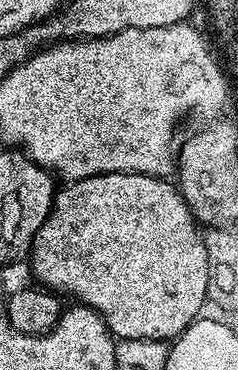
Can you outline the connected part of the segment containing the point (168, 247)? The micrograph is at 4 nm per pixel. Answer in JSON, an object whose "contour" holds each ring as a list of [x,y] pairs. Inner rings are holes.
{"contour":[[[105,173],[104,175],[85,177],[76,183],[67,183],[60,186],[56,190],[55,200],[51,206],[49,217],[45,217],[41,229],[37,229],[35,240],[31,243],[29,264],[31,263],[32,273],[40,279],[38,282],[52,293],[58,293],[60,296],[72,295],[72,300],[76,304],[92,307],[105,321],[105,325],[109,328],[111,334],[115,336],[116,340],[161,339],[164,341],[174,341],[179,338],[181,332],[188,325],[200,318],[202,311],[199,310],[202,309],[203,303],[206,304],[208,302],[209,257],[205,253],[200,224],[192,213],[191,206],[183,199],[182,191],[179,190],[174,182],[167,182],[171,181],[158,175]]]}

